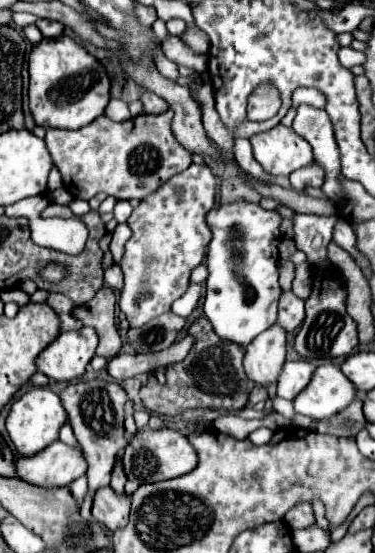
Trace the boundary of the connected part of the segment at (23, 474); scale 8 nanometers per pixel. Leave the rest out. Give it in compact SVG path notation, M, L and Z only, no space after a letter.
M54 441L36 455L20 457L16 461L18 477L42 487L68 485L72 479L86 475L86 469L88 463L82 455L82 449L62 441Z

